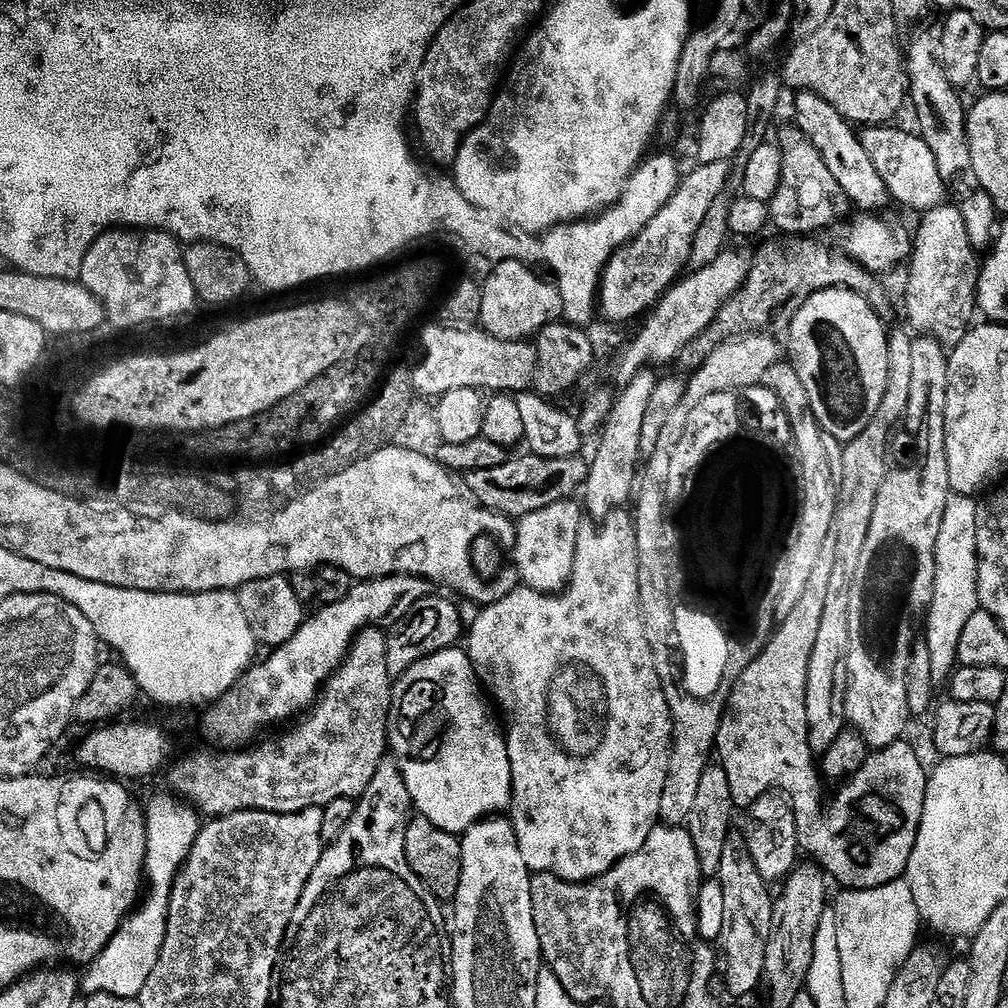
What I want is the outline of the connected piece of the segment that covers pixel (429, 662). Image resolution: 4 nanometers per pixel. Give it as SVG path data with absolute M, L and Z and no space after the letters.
M460 646L444 648L422 658L398 677L392 690L388 742L406 782L413 809L434 822L434 826L453 834L463 834L481 818L507 813L512 806L512 771L506 732L501 721L492 717L487 703L472 660Z

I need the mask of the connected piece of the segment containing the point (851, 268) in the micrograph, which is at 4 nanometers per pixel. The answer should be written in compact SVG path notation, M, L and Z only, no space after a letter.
M788 238L785 244L764 244L757 250L756 256L751 257L752 268L748 272L748 277L744 285L720 307L720 313L716 315L716 320L708 329L703 332L697 340L690 342L686 350L678 357L678 364L687 370L701 368L706 362L706 358L716 349L716 345L724 340L730 340L734 336L743 336L749 330L768 330L771 324L781 324L787 326L791 324L794 314L809 300L816 292L821 292L824 288L849 288L856 292L880 315L880 319L888 322L892 316L892 300L888 297L886 289L880 285L881 277L877 273L866 270L857 260L852 260L848 253L843 250L835 252L832 248L827 248L824 244L819 244L816 238Z

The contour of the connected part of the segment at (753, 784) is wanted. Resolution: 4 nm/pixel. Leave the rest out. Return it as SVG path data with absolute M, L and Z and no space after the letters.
M828 548L828 552L822 552L822 558L818 558L818 563L810 574L810 583L803 591L802 598L798 598L798 606L794 606L790 616L779 623L765 649L738 678L727 702L726 714L721 718L714 752L719 764L726 770L726 778L730 778L730 794L737 809L747 809L763 787L788 788L788 792L796 796L800 831L805 837L800 841L801 849L814 856L812 858L819 867L833 881L836 879L841 884L841 889L884 887L887 883L901 879L908 871L910 854L914 854L914 842L918 838L922 822L929 773L926 768L924 772L919 754L907 744L907 739L901 738L889 748L869 754L864 765L839 785L840 793L833 798L832 805L824 808L825 785L822 783L822 772L817 761L816 764L812 761L814 753L808 741L806 686L810 654L814 654L814 642L818 642L818 630L822 627L822 614L825 614L826 594L832 575L832 548Z

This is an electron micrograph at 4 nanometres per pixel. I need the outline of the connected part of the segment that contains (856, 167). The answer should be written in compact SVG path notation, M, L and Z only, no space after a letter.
M799 91L796 95L795 127L816 144L825 159L826 165L848 195L857 209L876 214L890 204L886 190L886 182L882 182L882 174L874 170L874 162L870 162L870 154L866 154L866 146L862 146L857 129L827 100L813 91Z

